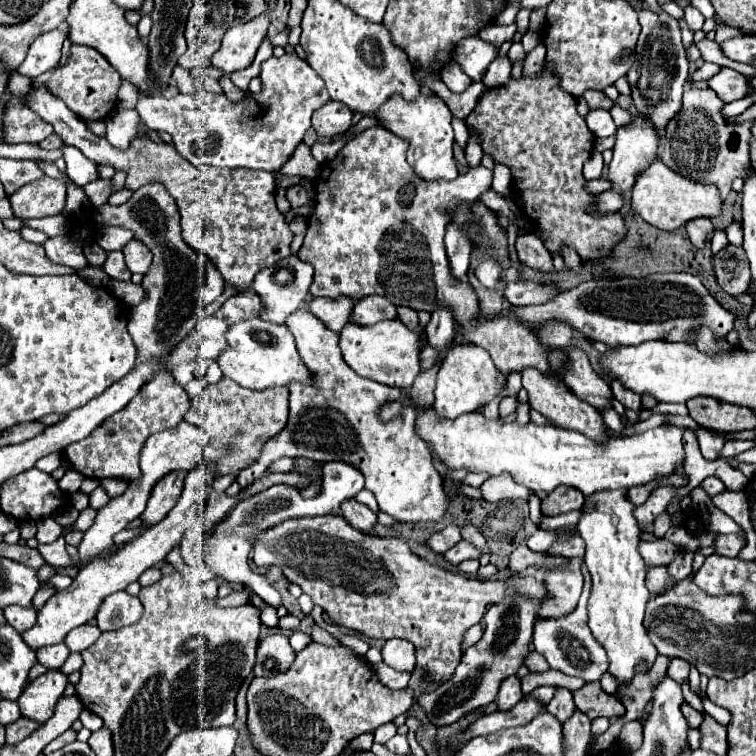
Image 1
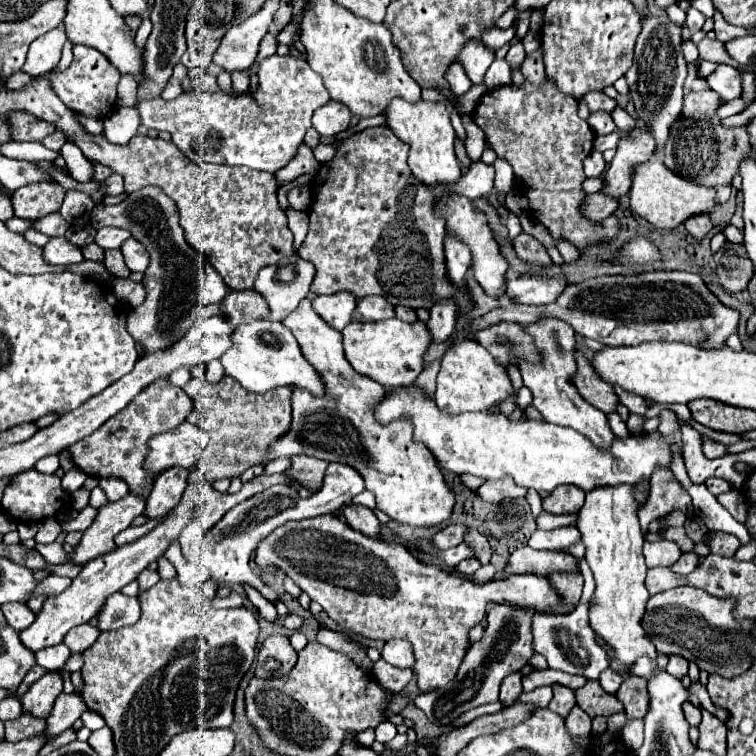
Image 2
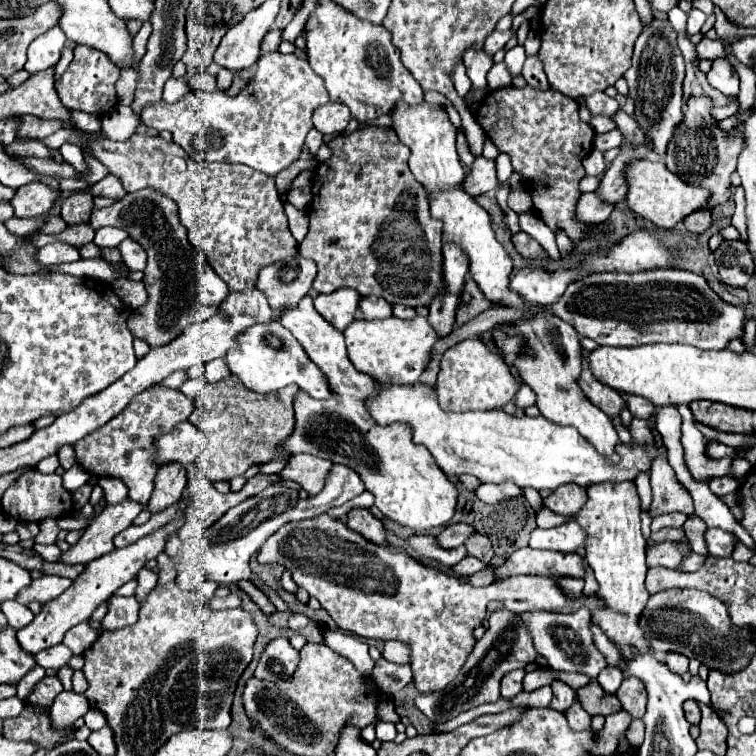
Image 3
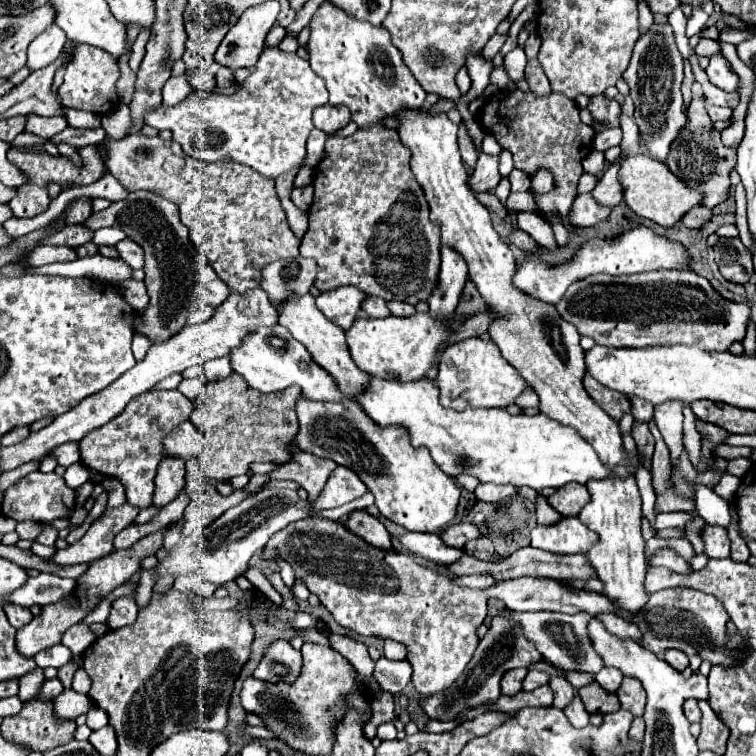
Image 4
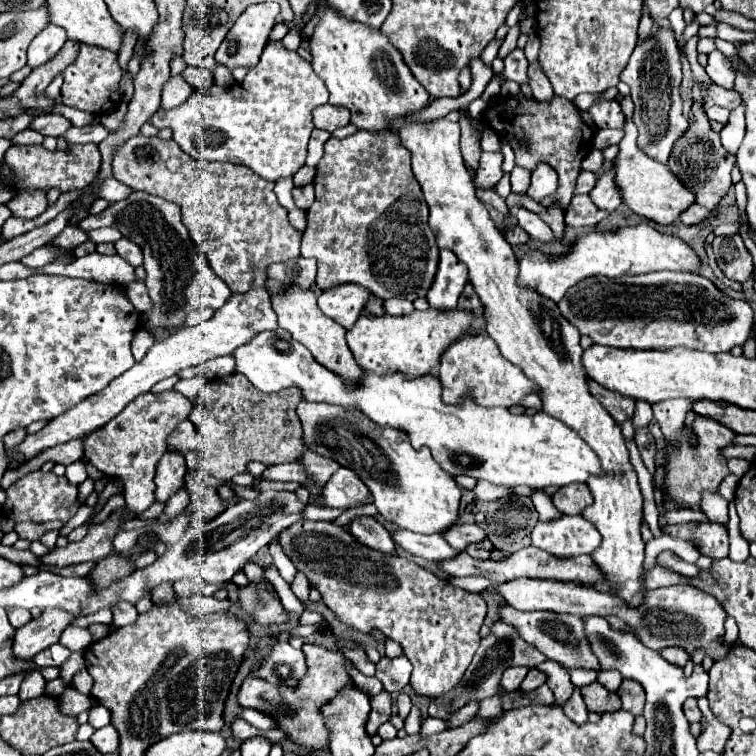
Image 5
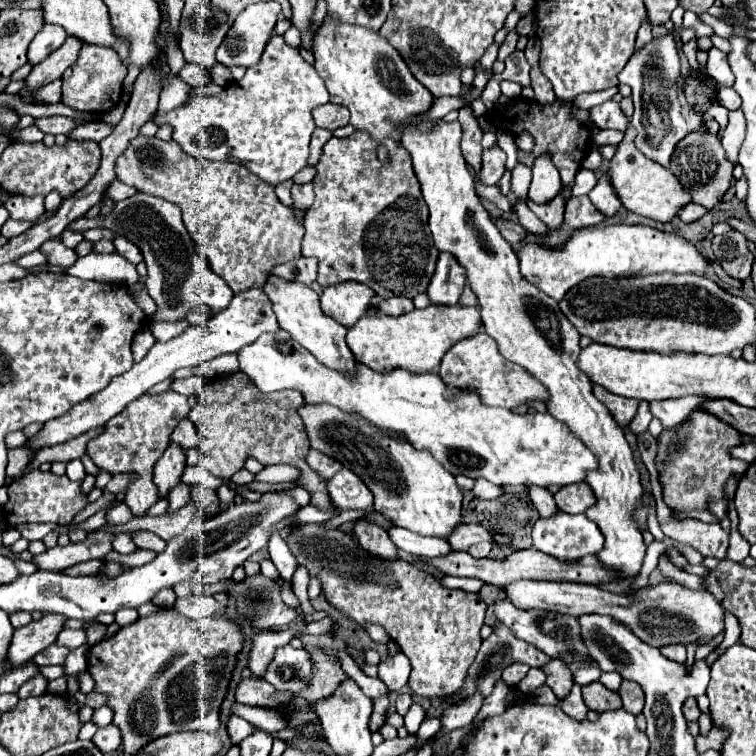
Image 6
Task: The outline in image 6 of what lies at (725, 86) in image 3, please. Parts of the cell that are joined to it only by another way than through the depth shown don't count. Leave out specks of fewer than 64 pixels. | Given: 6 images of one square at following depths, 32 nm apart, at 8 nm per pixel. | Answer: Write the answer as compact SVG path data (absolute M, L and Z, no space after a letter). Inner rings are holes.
M710 48L708 50L708 64L706 64L706 72L722 86L732 86L734 84L734 76L732 70L728 68L728 60L726 54L718 48Z

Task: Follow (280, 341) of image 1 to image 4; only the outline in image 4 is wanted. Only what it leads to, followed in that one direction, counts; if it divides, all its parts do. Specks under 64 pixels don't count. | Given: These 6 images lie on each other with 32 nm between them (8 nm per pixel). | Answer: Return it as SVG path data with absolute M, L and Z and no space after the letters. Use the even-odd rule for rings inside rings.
M282 326L258 328L248 338L244 338L244 342L238 348L230 352L230 360L232 360L234 372L244 376L244 380L252 388L264 394L280 392L296 384L302 388L302 394L308 400L320 400L320 402L346 402L348 400L344 392L340 394L340 386L332 380L332 376L324 372L320 366L316 366L312 356L308 356L308 350L298 340L294 340L292 334Z

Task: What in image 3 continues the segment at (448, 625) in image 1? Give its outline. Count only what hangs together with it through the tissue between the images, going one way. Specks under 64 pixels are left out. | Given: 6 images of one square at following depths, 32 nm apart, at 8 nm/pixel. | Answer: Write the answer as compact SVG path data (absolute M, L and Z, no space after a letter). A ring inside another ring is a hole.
M316 516L300 522L286 524L276 534L272 534L266 544L260 548L258 562L276 562L288 566L292 570L292 578L298 586L306 588L310 596L318 598L318 602L328 610L334 622L342 630L350 630L364 638L380 638L380 640L400 640L406 642L412 650L412 672L414 672L414 686L420 694L438 692L446 688L464 668L464 660L468 660L476 638L472 630L482 624L486 618L486 604L488 600L504 600L512 612L576 612L576 608L588 608L596 612L604 608L604 602L598 596L568 596L552 578L542 576L512 576L506 580L496 580L486 588L474 588L458 576L448 576L436 568L424 566L404 550L394 546L376 546L364 540L360 534L352 532L340 520L330 516Z

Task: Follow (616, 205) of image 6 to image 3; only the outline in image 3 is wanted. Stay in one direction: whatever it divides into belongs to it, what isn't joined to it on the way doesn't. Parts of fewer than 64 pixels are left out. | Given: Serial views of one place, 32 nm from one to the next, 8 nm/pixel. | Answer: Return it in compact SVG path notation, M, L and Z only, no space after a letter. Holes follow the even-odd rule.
M622 144L620 154L604 172L600 186L596 188L594 194L600 196L600 200L604 200L606 204L618 204L626 196L626 182L622 178L622 172L624 172L626 162L630 162L632 158L644 158L644 150L634 150L632 146Z

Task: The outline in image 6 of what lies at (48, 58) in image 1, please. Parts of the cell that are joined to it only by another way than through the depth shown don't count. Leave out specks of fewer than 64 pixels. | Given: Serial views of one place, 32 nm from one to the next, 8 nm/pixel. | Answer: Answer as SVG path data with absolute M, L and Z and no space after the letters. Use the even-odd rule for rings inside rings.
M44 24L42 30L30 42L30 48L28 48L30 64L34 66L34 64L42 62L52 50L56 50L66 40L66 36L68 34L64 32L64 28L60 28L56 24Z

